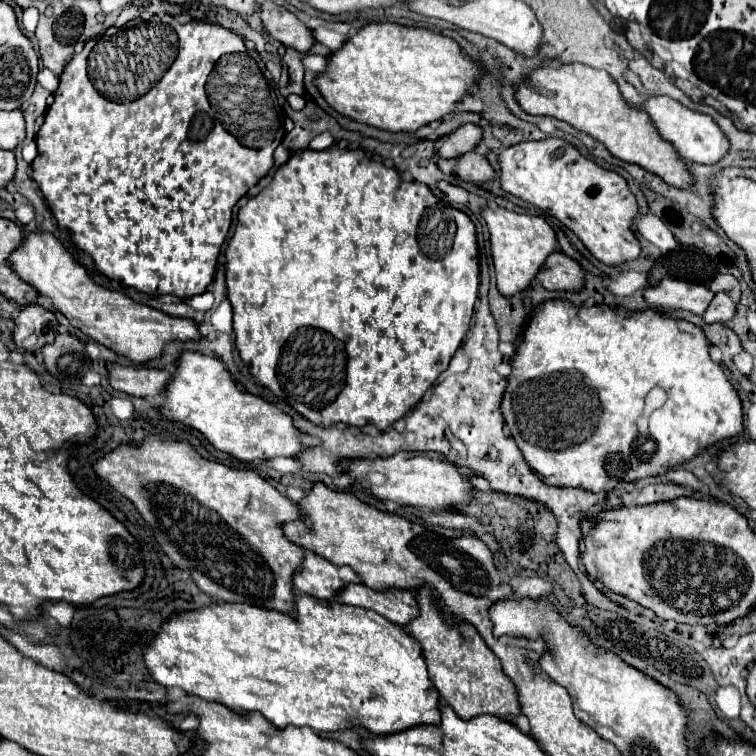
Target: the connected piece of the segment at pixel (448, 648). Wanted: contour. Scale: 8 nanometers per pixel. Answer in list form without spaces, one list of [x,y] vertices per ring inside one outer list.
[[[420,588],[414,594],[420,604],[420,616],[408,624],[408,630],[424,648],[430,680],[440,692],[442,700],[450,708],[454,708],[454,712],[462,720],[470,720],[480,714],[492,714],[496,718],[516,722],[520,714],[518,692],[512,686],[512,680],[500,668],[500,660],[494,656],[492,650],[488,650],[480,634],[468,624],[462,624],[464,634],[462,628],[448,626],[442,620],[438,604],[430,602],[430,592],[426,588]]]

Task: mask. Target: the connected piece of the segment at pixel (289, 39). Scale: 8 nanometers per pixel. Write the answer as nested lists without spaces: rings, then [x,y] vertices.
[[[264,2],[258,8],[258,14],[264,30],[282,46],[294,48],[298,52],[308,52],[310,46],[314,44],[312,32],[286,8],[274,2]]]

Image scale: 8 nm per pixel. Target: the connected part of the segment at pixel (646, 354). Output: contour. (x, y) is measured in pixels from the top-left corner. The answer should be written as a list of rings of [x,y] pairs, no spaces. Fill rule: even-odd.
[[[548,300],[534,310],[534,316],[528,320],[516,344],[500,410],[524,460],[550,486],[582,486],[590,492],[606,492],[620,482],[660,476],[692,460],[700,448],[732,438],[744,430],[742,402],[720,364],[710,360],[708,346],[698,326],[660,314],[654,308],[632,312],[624,308],[586,308],[574,306],[568,300]],[[656,386],[662,388],[668,398],[664,406],[652,414],[644,414],[644,398]]]

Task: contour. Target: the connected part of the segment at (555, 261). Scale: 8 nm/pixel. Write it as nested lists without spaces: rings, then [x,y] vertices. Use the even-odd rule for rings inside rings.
[[[552,252],[540,268],[536,282],[548,290],[580,290],[584,284],[584,270],[562,252]]]

